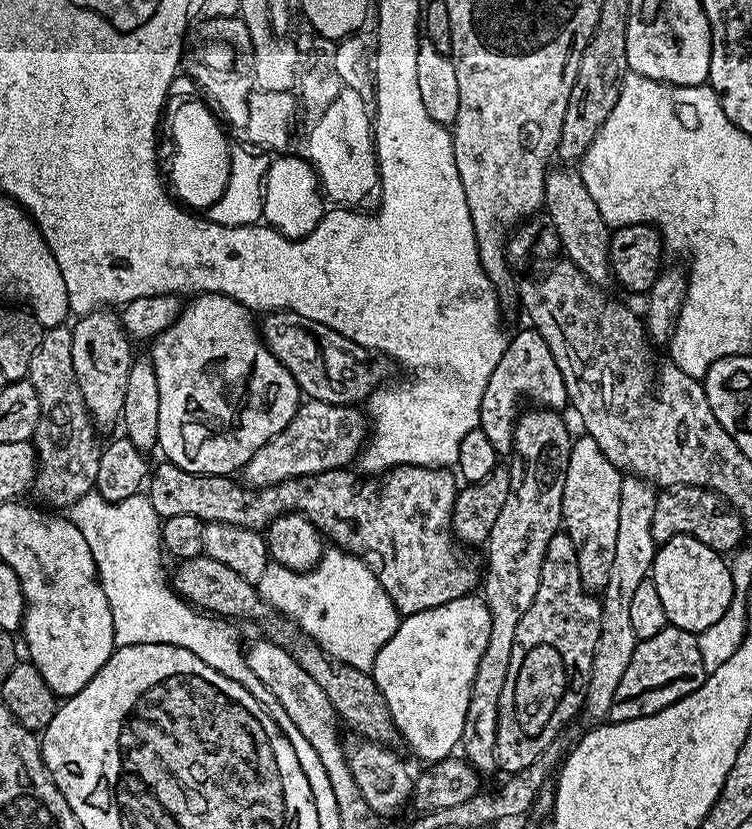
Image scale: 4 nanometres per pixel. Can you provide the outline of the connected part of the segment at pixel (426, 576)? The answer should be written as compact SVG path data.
M163 462L151 469L150 479L146 484L146 495L150 502L153 503L154 510L161 518L165 516L173 516L174 514L190 514L194 518L211 522L214 524L233 524L234 526L242 526L243 528L254 528L263 530L267 528L268 523L274 518L278 518L287 512L300 512L306 518L310 518L310 522L314 522L314 526L319 530L335 547L343 548L345 552L351 552L353 556L361 558L367 557L367 552L373 552L380 559L380 568L378 564L378 575L382 586L386 590L386 594L390 598L390 602L394 602L394 606L400 611L401 617L413 616L422 610L430 610L434 606L442 606L446 602L454 602L458 598L467 596L477 591L478 585L482 580L482 572L476 564L464 552L459 552L457 541L454 539L452 532L451 516L454 510L455 498L458 491L458 480L448 468L423 468L422 466L414 466L413 464L405 464L402 468L393 468L383 473L380 485L376 484L356 484L357 473L348 468L335 468L334 470L326 470L319 472L313 476L300 476L297 480L287 480L281 484L275 484L269 488L250 488L245 486L239 479L232 476L197 476L194 472L187 472L171 462Z

